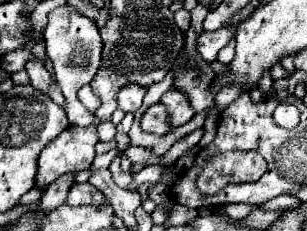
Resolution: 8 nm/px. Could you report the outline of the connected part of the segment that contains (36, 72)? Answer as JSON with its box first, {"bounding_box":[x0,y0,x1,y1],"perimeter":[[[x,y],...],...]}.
{"bounding_box":[26,60,52,92],"perimeter":[[[32,60],[26,64],[26,72],[30,74],[30,80],[32,80],[32,86],[40,92],[48,92],[50,90],[50,84],[52,84],[52,74],[46,70],[46,66],[42,64],[42,60]]]}

